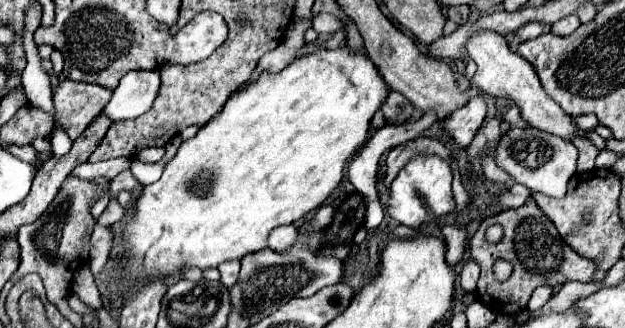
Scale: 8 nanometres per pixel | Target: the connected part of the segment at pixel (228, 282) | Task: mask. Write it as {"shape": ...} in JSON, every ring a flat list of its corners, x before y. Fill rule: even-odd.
{"shape":[[225,262,225,264,217,266,219,272,221,272,221,282,223,282,227,288,231,288,231,286,237,284,237,278,239,278,239,266,241,266,239,262]]}

